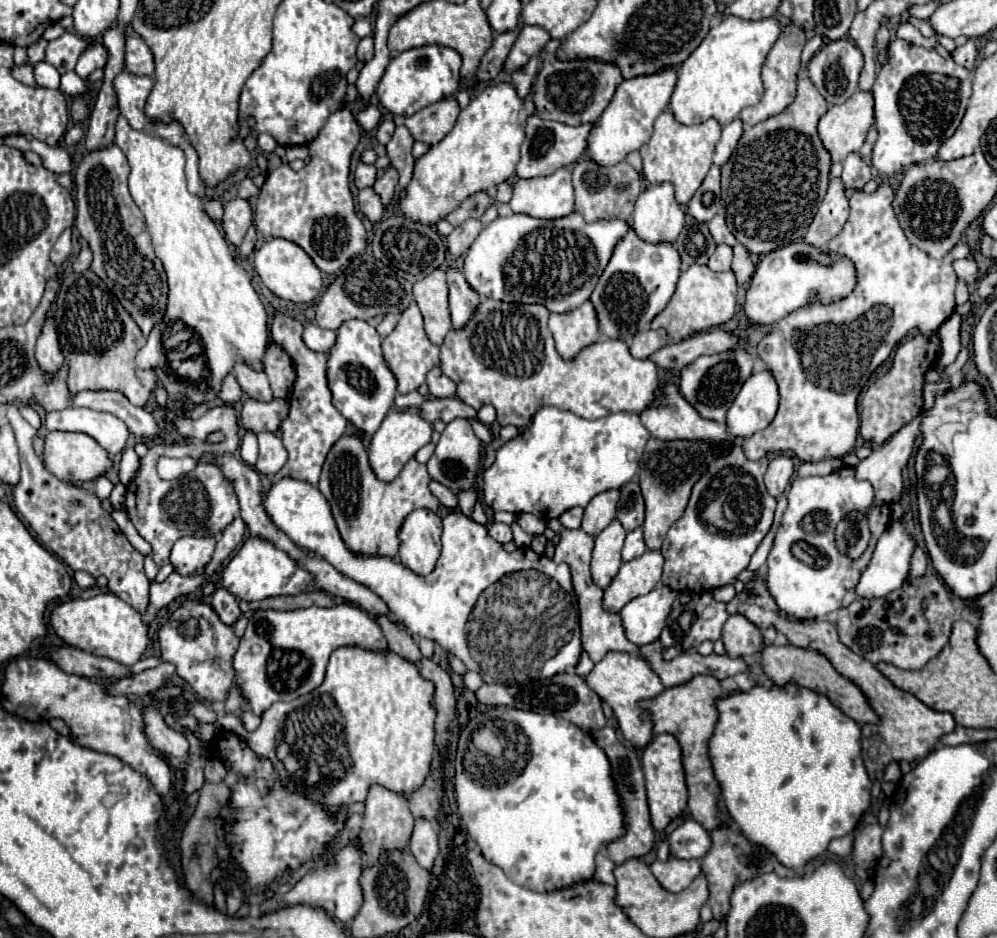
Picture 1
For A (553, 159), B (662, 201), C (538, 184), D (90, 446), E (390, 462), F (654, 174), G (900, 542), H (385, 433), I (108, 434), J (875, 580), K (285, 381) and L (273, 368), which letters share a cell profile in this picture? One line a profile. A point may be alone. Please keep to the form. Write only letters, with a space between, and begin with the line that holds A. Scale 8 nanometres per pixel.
A
B
C
D
E H
F
G J
I
K L

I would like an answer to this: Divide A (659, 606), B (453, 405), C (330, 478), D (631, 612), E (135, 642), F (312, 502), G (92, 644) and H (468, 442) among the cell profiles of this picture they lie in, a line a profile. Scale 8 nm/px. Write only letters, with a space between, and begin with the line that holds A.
A D
B
C
E G
F
H

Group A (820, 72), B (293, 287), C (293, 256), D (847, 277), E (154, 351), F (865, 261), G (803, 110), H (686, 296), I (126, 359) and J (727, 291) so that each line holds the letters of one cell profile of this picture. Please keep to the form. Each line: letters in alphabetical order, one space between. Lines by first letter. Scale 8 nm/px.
A
B C
D
E
F
G
H J
I

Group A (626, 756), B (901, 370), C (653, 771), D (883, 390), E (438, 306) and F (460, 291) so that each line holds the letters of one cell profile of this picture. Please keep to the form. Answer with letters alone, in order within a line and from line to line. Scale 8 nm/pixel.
A
B D
C
E
F

